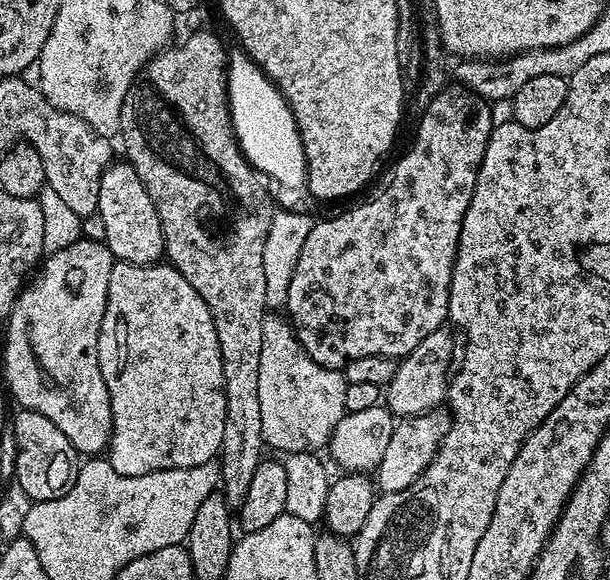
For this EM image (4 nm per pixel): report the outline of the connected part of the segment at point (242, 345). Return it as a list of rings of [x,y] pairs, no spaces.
[[[191,33],[180,45],[174,45],[155,54],[145,72],[136,80],[123,101],[118,132],[123,133],[126,160],[137,171],[145,191],[149,191],[153,207],[157,207],[165,239],[163,251],[166,260],[186,279],[189,287],[205,299],[217,327],[225,391],[225,435],[221,439],[217,460],[223,497],[228,505],[238,507],[245,495],[249,495],[249,483],[253,481],[253,475],[257,475],[265,450],[261,431],[261,399],[257,399],[257,375],[261,372],[261,323],[264,313],[268,312],[263,252],[265,235],[269,235],[269,223],[277,209],[269,189],[263,186],[264,178],[247,161],[235,138],[227,97],[228,50],[223,49],[222,43],[211,33]]]

